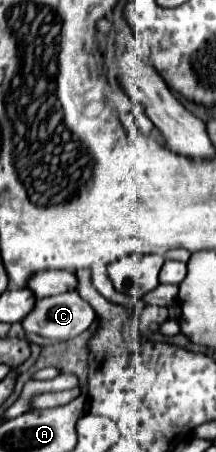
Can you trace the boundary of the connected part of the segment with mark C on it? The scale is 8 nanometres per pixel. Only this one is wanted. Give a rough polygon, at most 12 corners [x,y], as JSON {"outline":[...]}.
{"outline":[[77,291],[37,299],[25,333],[67,341],[95,311]]}

